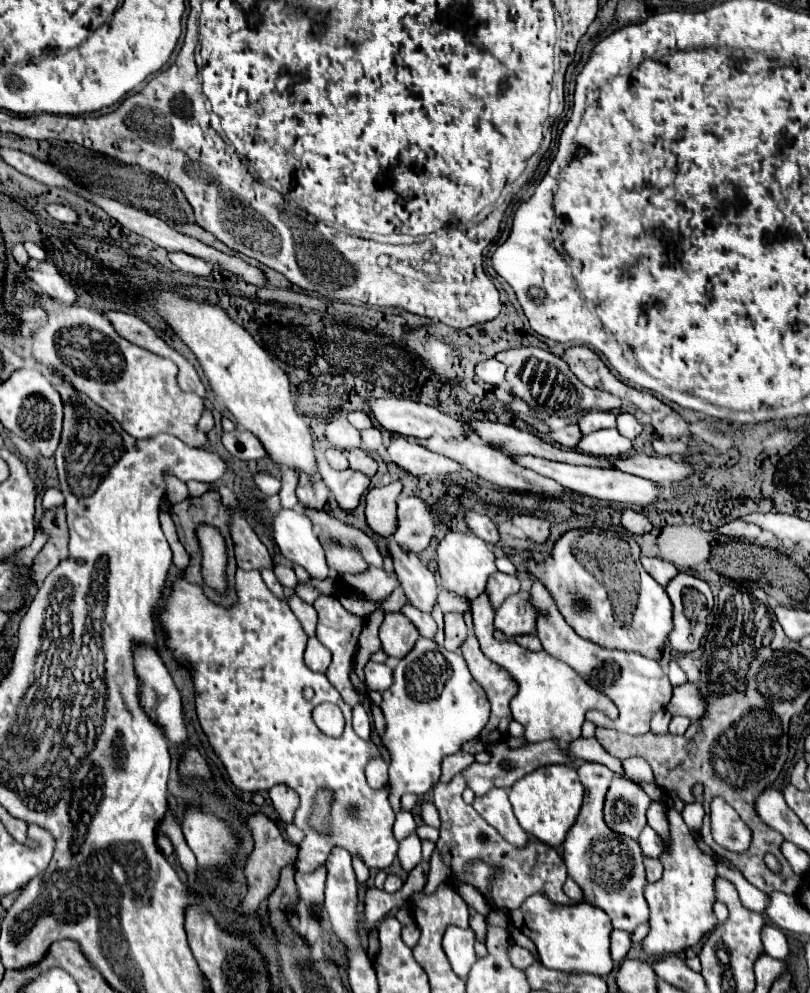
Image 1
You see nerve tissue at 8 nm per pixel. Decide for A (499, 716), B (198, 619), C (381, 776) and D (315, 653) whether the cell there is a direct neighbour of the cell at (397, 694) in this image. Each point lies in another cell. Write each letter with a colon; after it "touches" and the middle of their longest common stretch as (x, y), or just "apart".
A: touches (480, 686)
B: touches (394, 816)
C: touches (388, 776)
D: apart

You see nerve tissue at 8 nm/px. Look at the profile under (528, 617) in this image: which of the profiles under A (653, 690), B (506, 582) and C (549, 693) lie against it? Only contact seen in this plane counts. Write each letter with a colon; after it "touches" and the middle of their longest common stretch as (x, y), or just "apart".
A: touches (535, 609)
B: touches (507, 598)
C: touches (493, 619)

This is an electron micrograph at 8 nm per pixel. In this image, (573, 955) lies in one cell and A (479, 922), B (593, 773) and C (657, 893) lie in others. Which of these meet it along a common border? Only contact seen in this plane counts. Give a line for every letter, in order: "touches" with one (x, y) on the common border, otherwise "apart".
A: apart
B: touches (601, 909)
C: apart

